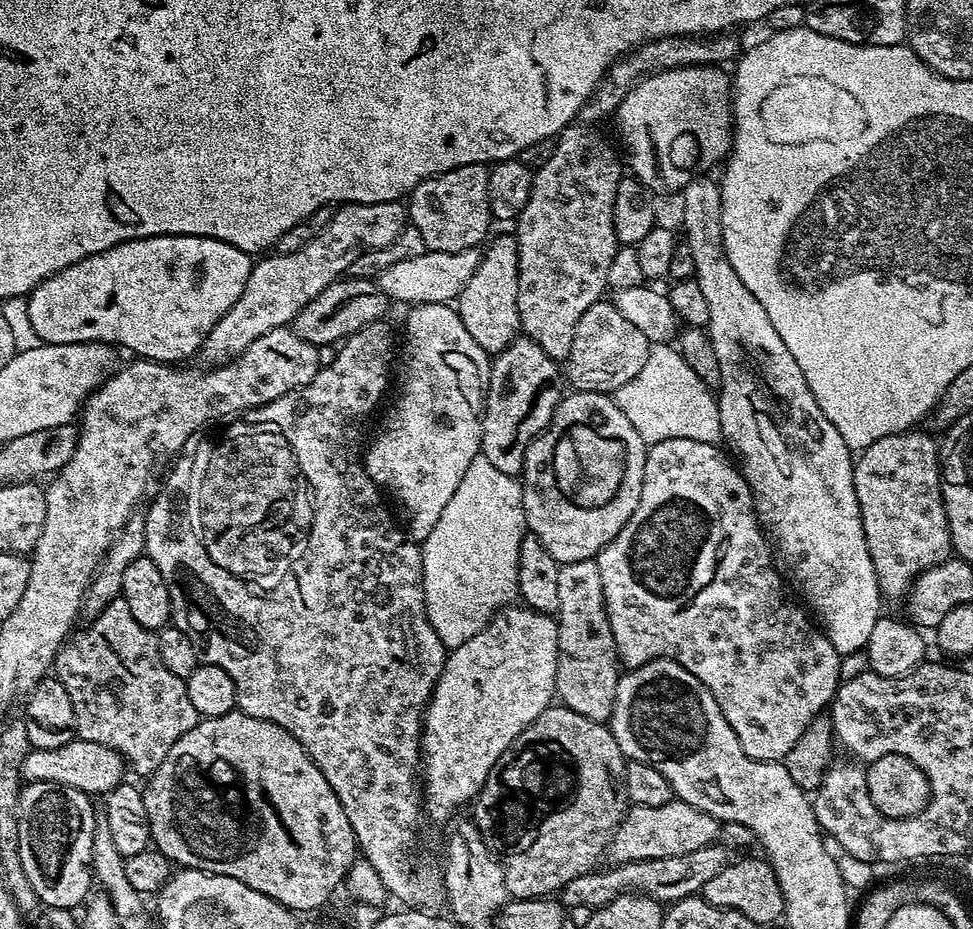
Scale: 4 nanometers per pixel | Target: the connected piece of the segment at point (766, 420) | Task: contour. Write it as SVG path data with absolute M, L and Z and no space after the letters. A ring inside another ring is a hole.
M700 175L689 180L682 189L679 197L680 220L684 223L683 239L694 258L694 278L710 309L706 331L714 346L720 371L716 401L720 435L730 452L732 447L731 455L738 461L744 480L750 486L752 502L756 505L756 519L774 545L775 563L814 616L816 611L815 619L834 650L841 657L848 656L867 649L870 633L882 619L880 583L874 574L874 562L862 530L858 494L854 494L854 452L846 446L846 442L842 442L842 434L834 430L834 422L830 422L830 418L822 414L818 402L814 402L814 394L810 394L806 378L802 378L802 370L798 370L794 354L790 354L790 350L786 350L786 342L778 338L778 330L774 330L770 314L762 310L762 302L758 302L758 298L754 298L754 294L742 286L742 278L734 274L734 266L730 266L730 258L724 252L719 183L708 177L711 175Z

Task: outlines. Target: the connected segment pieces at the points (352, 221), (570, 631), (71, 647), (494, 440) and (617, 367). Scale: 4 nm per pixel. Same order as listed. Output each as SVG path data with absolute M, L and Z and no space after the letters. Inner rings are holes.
M395 200L381 204L345 204L337 207L330 222L326 222L324 229L310 242L306 242L302 250L294 250L294 254L268 254L272 256L265 255L260 258L265 260L257 259L253 263L252 273L246 282L246 290L242 290L242 298L238 298L238 302L234 302L234 306L230 306L230 310L222 314L214 330L210 330L210 334L200 347L199 359L204 359L205 365L208 366L229 364L238 354L242 354L242 350L246 350L246 346L250 346L250 342L254 342L254 338L262 338L262 334L270 334L270 330L291 325L292 320L302 310L302 306L318 298L318 294L322 294L326 286L341 279L362 253L390 246L390 242L394 242L394 238L398 238L398 234L405 227L405 205Z
M595 559L561 564L558 570L558 610L555 619L558 630L556 696L559 703L563 707L582 714L582 718L590 718L599 724L611 721L616 687L622 675L622 668L618 663L614 634L610 630L610 622L604 609L602 574L598 574Z
M123 598L110 601L91 620L92 625L81 636L73 635L61 646L54 665L55 675L66 686L66 694L70 694L70 706L74 706L76 735L86 742L110 746L124 757L131 771L133 768L141 778L147 778L162 766L162 758L170 754L170 746L174 746L182 734L194 730L202 718L198 710L194 710L194 702L190 702L186 681L166 670L154 633L138 626Z
M517 338L506 346L506 350L495 353L491 357L488 370L488 390L484 397L484 415L480 422L480 450L502 474L519 477L524 470L524 455L534 437L539 436L547 428L554 410L560 404L562 391L562 368L555 360L551 360L533 340Z
M615 303L592 304L590 310L578 318L578 326L574 326L574 342L566 361L567 383L569 380L573 389L582 392L615 393L617 388L626 386L626 382L639 375L642 366L648 364L649 347L646 334L626 322Z

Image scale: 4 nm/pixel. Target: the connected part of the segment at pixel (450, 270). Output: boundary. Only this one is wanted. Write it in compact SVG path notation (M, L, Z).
M479 247L467 248L461 252L430 252L425 250L422 254L418 254L418 258L406 258L402 262L394 262L394 266L386 266L386 270L382 270L379 274L378 283L383 292L387 294L389 301L401 300L404 306L446 304L455 301L466 286L466 282L470 282L470 274L474 274L474 270L480 264L481 255L482 252Z

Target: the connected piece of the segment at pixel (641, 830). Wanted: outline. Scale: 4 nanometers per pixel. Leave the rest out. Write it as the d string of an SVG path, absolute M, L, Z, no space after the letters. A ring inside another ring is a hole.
M675 798L662 806L632 806L624 813L624 819L608 843L607 855L612 856L613 865L618 865L691 854L693 850L702 850L717 843L720 826L721 821L710 814Z

